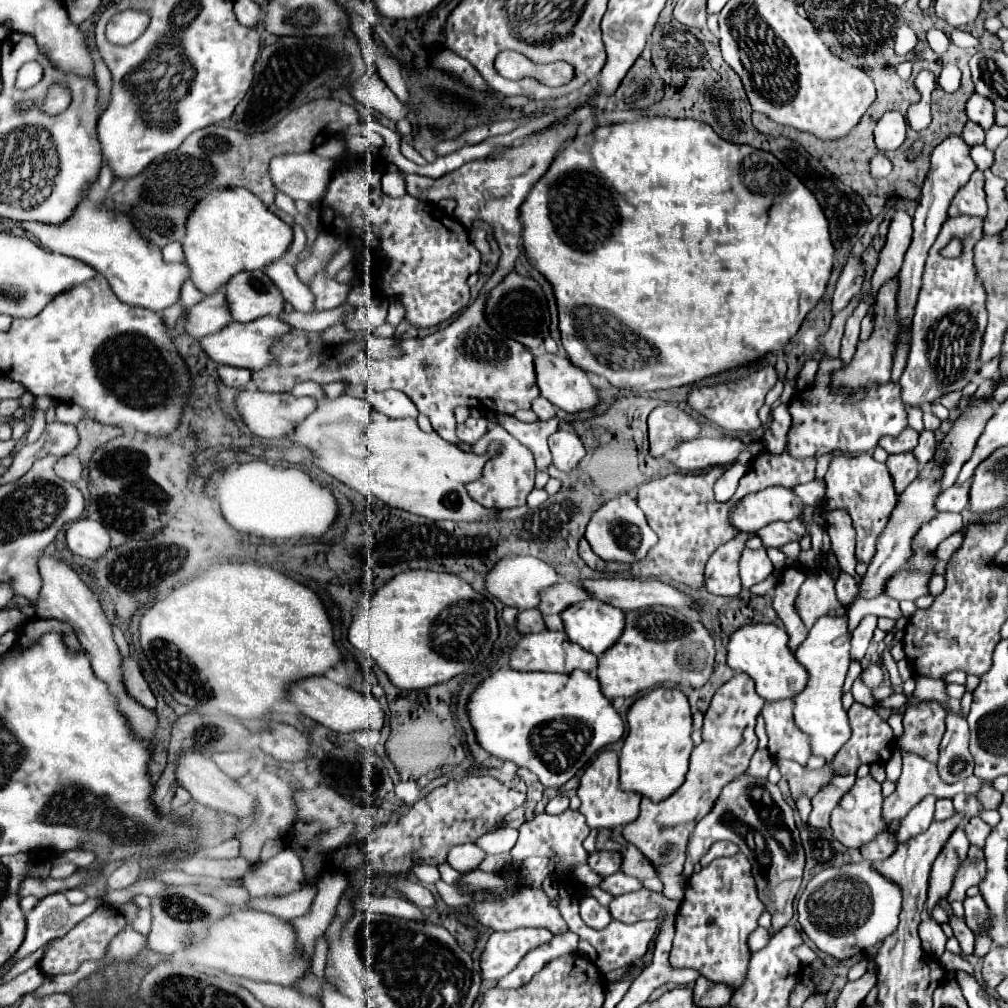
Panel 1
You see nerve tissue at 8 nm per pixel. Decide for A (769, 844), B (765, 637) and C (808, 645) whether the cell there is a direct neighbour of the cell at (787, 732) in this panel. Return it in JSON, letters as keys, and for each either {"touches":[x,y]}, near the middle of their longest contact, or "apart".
{"A":"apart","B":{"touches":[780,700]},"C":{"touches":[799,729]}}

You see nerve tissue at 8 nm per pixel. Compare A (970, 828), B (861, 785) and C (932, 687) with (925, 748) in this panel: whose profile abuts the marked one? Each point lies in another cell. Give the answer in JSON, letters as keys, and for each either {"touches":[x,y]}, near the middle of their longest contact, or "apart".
{"A":"apart","B":"apart","C":{"touches":[927,700]}}

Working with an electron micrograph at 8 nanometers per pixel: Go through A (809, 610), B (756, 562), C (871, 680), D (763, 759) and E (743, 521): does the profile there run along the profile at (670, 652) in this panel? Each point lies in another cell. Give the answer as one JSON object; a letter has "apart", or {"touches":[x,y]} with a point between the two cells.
{"A":"apart","B":"apart","C":"apart","D":"apart","E":"apart"}

